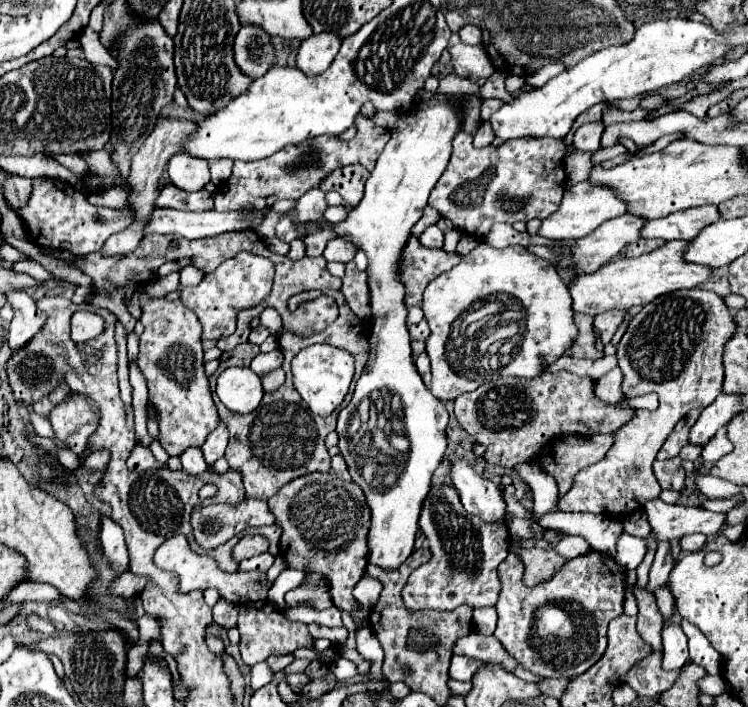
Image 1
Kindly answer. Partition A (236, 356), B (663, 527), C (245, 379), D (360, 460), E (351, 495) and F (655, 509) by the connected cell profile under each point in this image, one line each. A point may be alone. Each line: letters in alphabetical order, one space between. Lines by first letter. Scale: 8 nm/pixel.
A
B F
C
D
E

